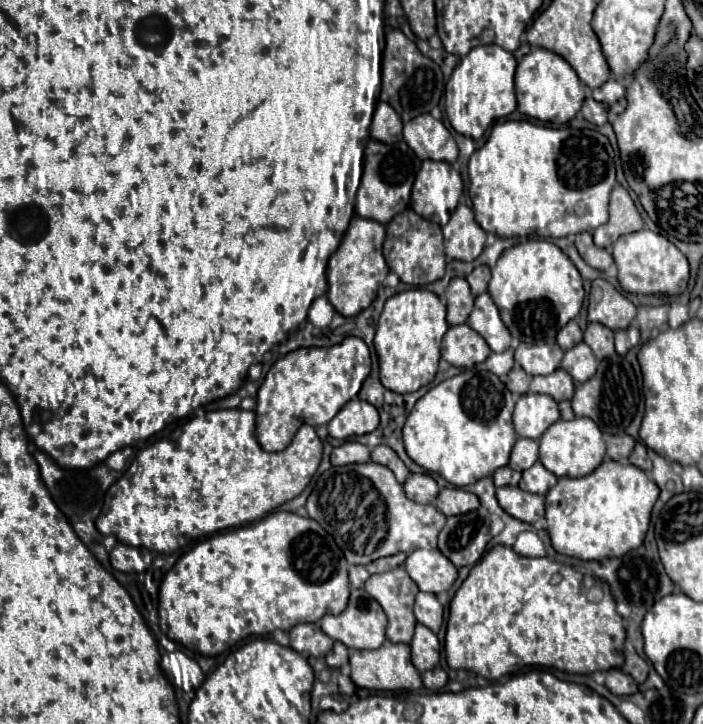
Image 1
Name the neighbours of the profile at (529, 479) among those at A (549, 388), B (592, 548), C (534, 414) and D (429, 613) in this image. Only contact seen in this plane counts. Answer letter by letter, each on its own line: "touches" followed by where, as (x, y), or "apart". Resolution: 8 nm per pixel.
A: apart
B: touches (551, 486)
C: apart
D: apart

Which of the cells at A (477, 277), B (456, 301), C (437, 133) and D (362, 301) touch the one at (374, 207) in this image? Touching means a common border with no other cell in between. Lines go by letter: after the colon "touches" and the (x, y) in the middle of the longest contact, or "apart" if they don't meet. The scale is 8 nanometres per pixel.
A: apart
B: apart
C: touches (411, 149)
D: touches (370, 218)

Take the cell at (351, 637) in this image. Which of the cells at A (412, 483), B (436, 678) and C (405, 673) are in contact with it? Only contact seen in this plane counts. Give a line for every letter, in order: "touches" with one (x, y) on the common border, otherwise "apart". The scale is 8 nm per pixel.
A: apart
B: apart
C: touches (369, 649)

